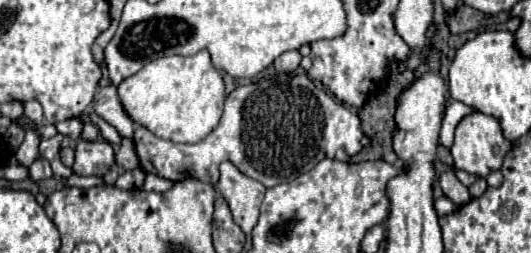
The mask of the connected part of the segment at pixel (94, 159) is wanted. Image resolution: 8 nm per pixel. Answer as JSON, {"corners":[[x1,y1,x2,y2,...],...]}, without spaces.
{"corners":[[80,140,76,146,76,162,72,166,72,172,78,176,102,178,114,166,114,160,114,150,106,140]]}

